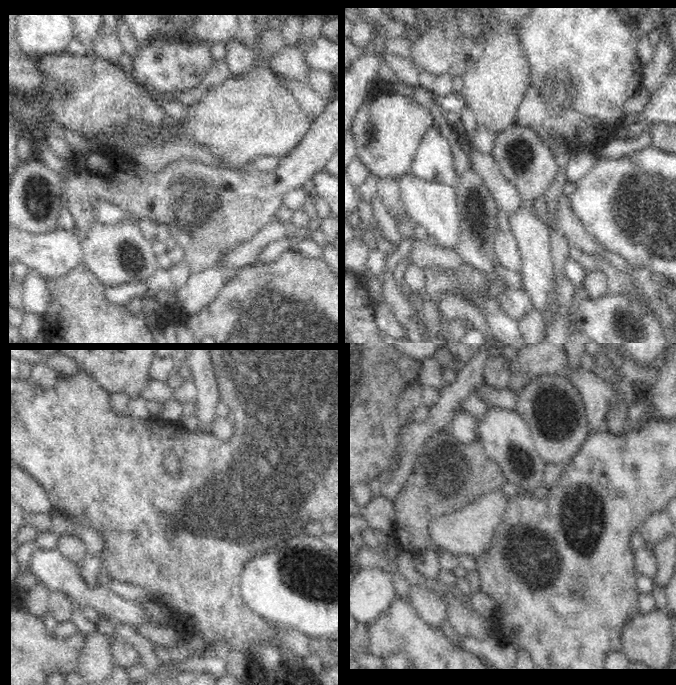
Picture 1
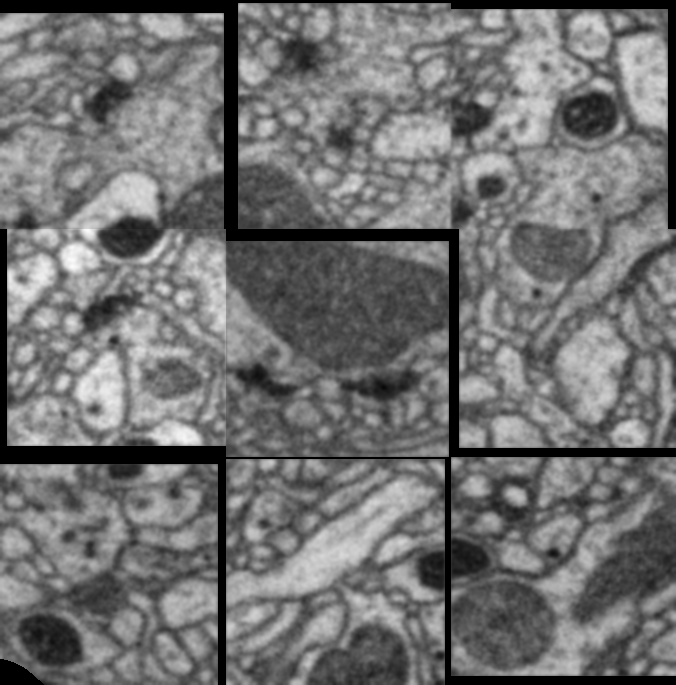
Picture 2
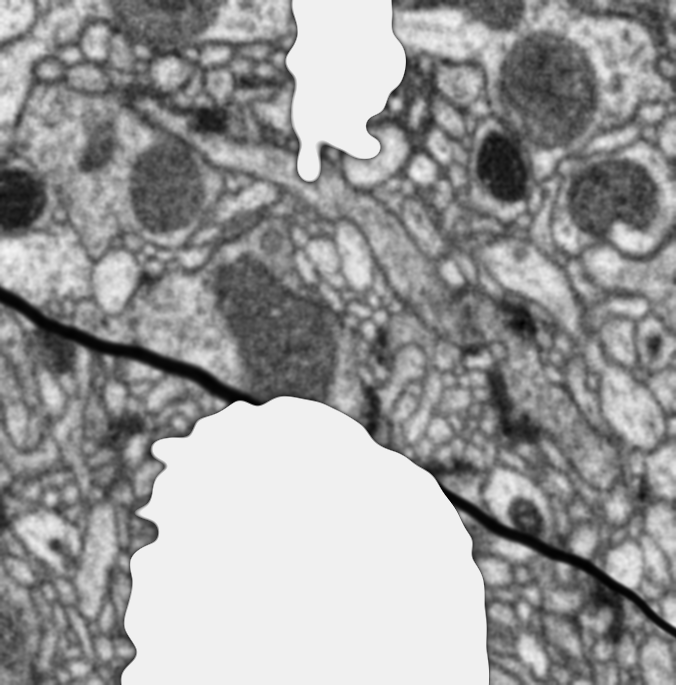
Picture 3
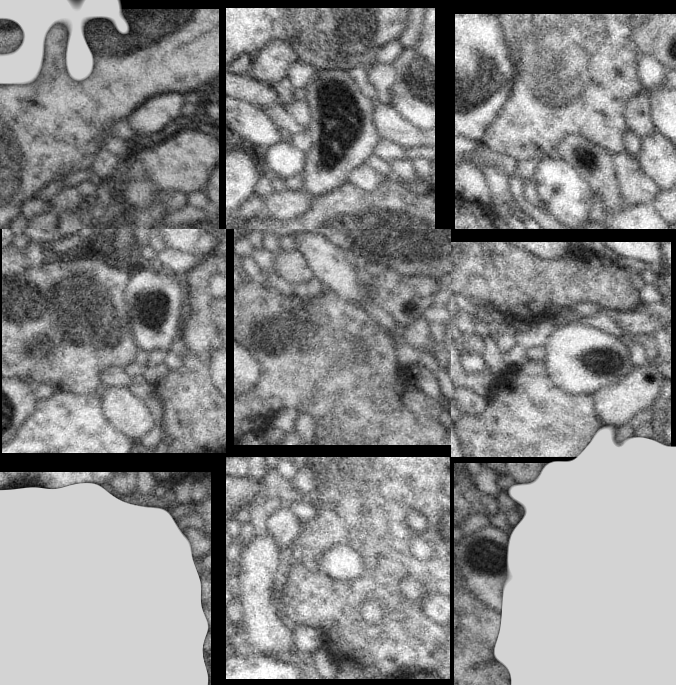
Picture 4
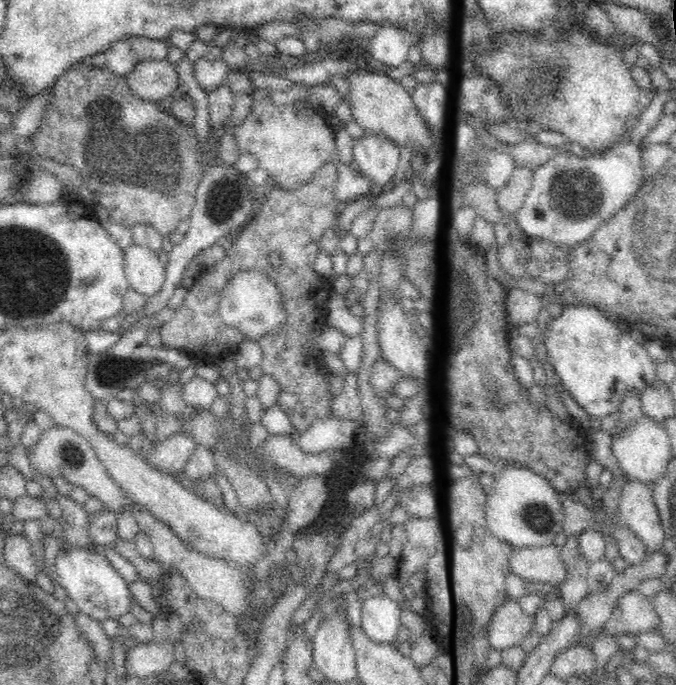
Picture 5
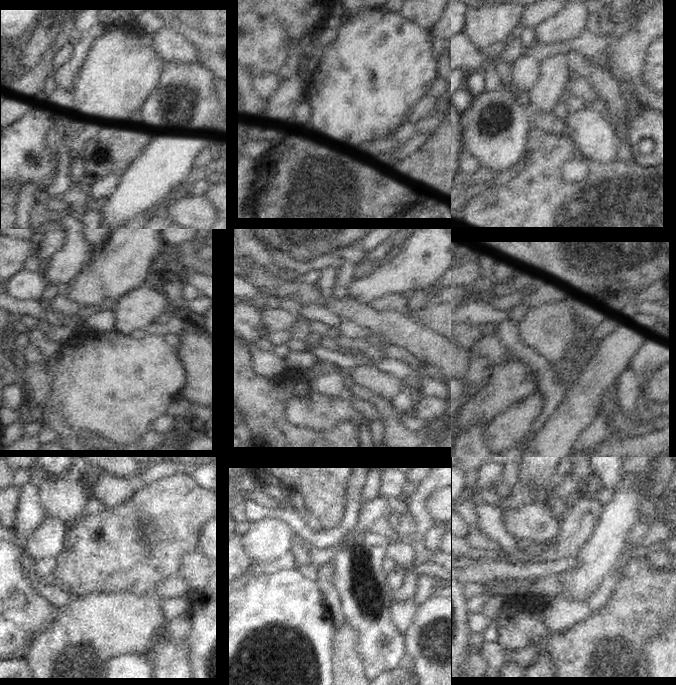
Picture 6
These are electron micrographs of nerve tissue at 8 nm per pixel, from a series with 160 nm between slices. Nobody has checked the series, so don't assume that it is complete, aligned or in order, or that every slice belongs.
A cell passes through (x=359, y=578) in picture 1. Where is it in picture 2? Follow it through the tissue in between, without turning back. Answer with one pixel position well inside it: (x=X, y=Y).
(x=76, y=257)

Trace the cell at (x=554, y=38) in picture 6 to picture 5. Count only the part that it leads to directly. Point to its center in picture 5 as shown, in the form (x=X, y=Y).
(x=634, y=615)

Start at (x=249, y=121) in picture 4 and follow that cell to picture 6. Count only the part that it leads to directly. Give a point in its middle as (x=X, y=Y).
(x=74, y=255)

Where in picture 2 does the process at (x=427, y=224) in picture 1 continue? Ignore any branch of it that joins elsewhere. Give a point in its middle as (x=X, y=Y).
(x=340, y=546)

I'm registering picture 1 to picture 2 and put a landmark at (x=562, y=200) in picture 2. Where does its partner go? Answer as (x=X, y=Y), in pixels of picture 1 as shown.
(x=122, y=194)

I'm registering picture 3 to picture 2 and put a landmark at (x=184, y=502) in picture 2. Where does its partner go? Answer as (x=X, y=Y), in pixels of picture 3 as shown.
(x=528, y=435)

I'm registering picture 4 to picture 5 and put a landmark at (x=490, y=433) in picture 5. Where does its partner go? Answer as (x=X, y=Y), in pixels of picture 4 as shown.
(x=532, y=314)

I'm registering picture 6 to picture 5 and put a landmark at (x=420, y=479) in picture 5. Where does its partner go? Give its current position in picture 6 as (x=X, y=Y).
(x=482, y=289)

